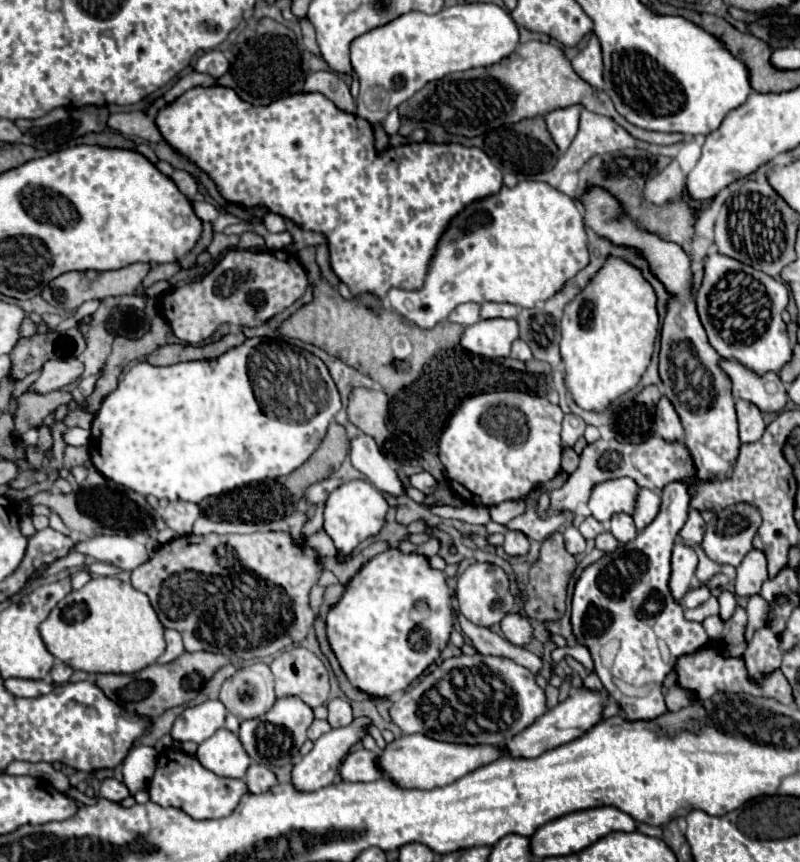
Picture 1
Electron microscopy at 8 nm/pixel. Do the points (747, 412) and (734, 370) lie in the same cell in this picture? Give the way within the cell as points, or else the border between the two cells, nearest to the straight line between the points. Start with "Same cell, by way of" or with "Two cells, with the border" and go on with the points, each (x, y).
Two cells, with the border (735, 399), (742, 399), (747, 400), (748, 402), (752, 402), (752, 404), (758, 406), (758, 408), (763, 413)

